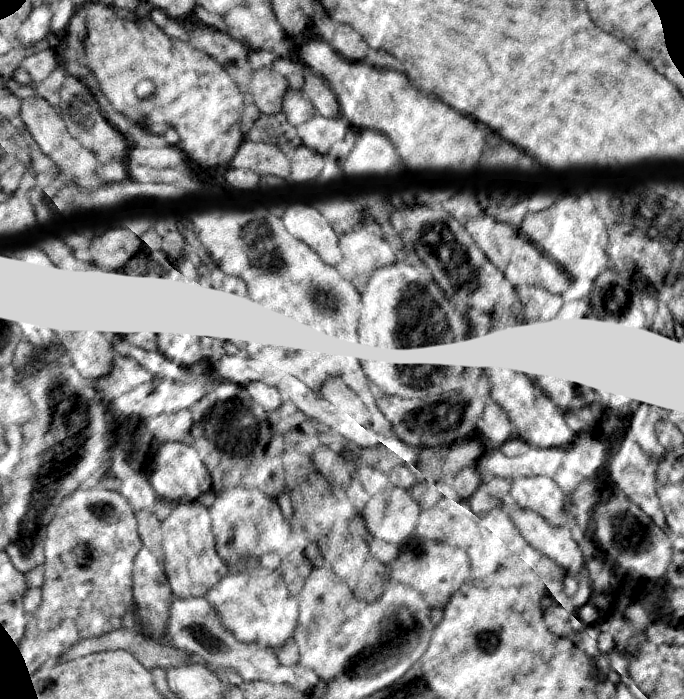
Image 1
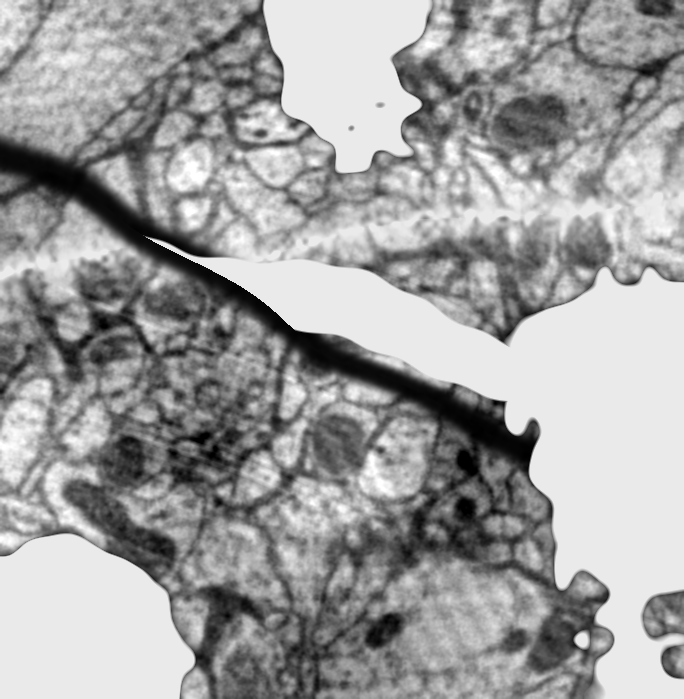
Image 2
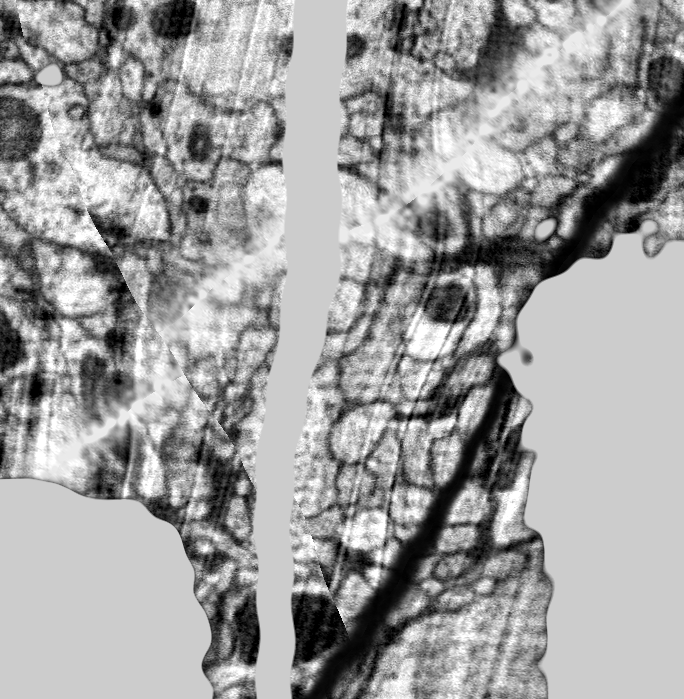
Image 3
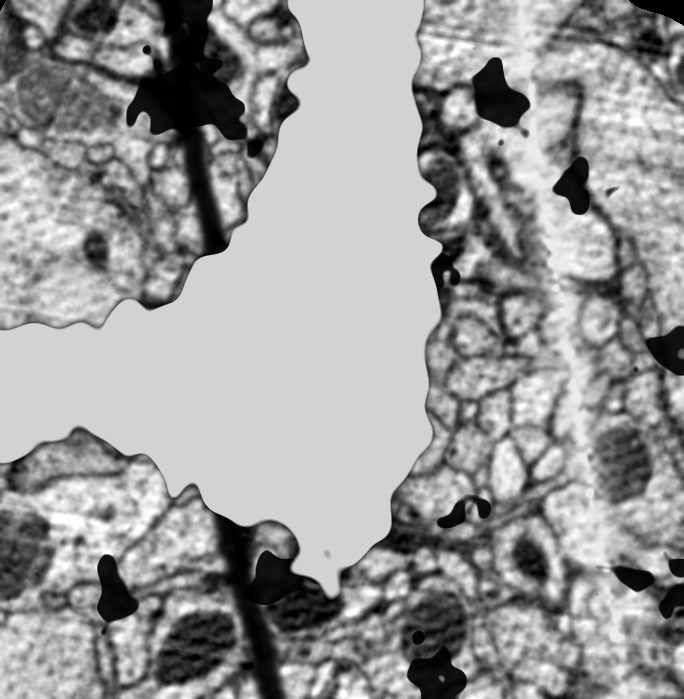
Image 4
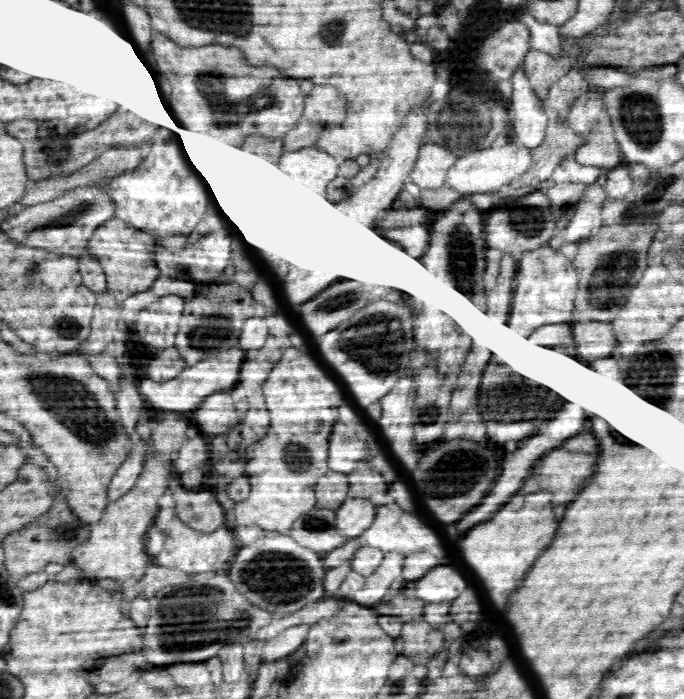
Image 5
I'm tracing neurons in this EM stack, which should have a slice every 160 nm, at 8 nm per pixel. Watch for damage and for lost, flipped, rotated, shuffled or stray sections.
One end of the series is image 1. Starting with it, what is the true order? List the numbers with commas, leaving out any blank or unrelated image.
1, 5, 3, 4, 2

